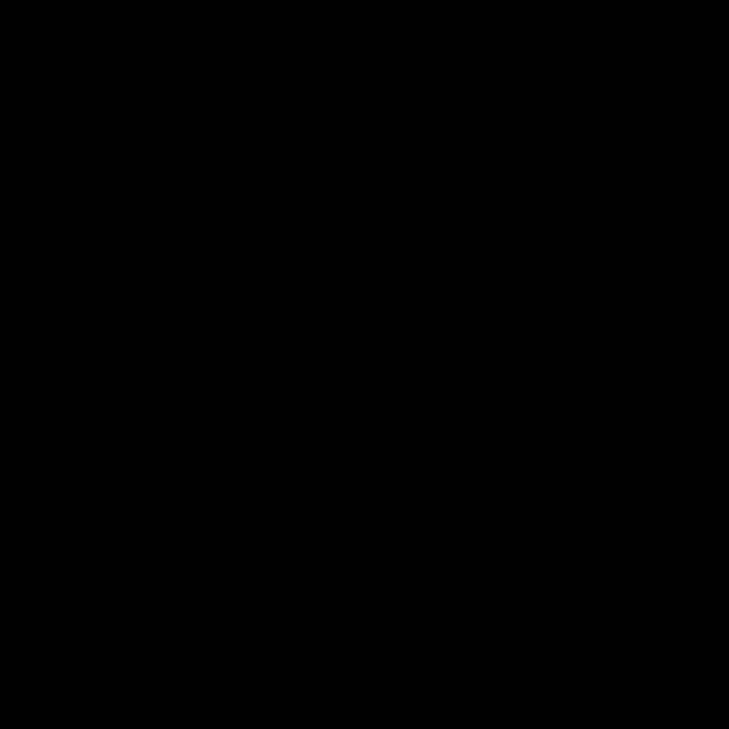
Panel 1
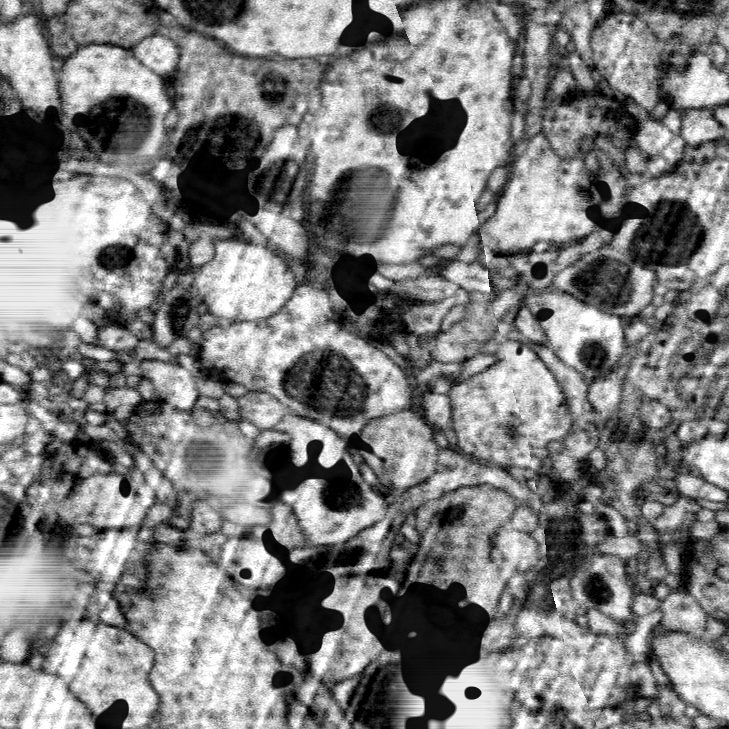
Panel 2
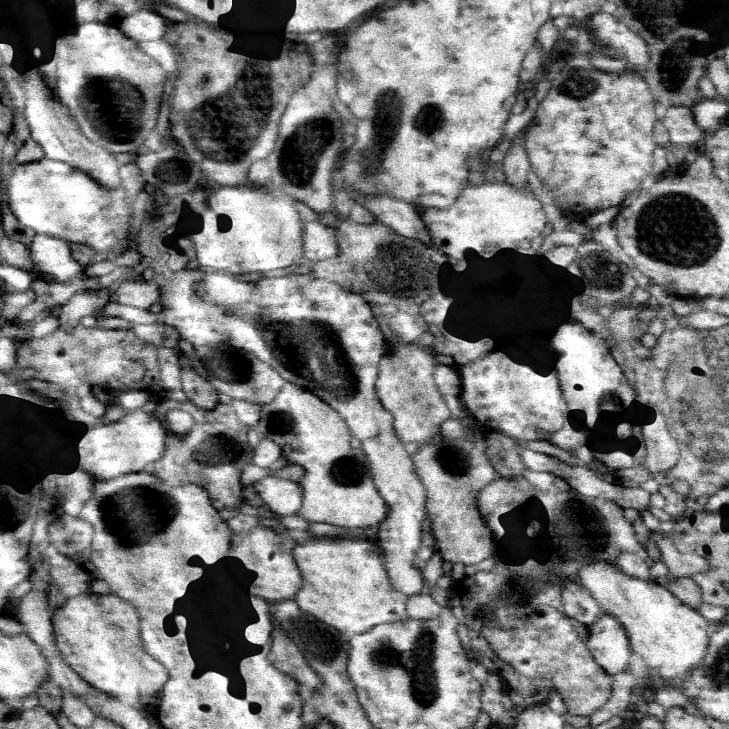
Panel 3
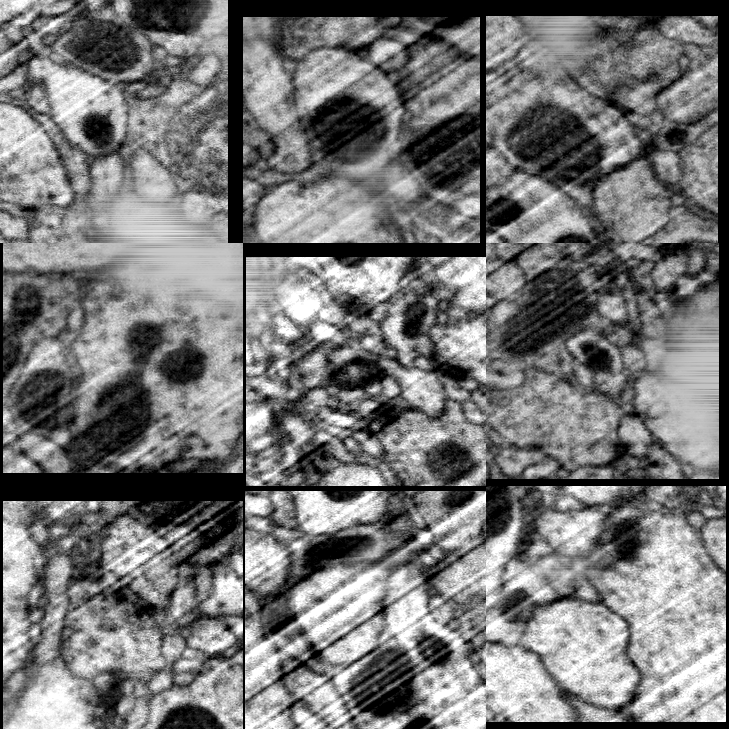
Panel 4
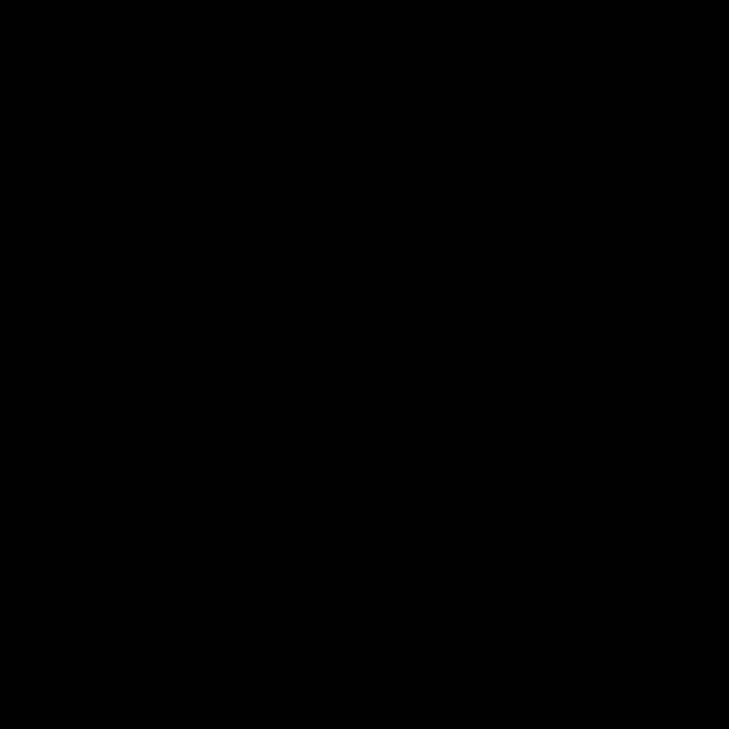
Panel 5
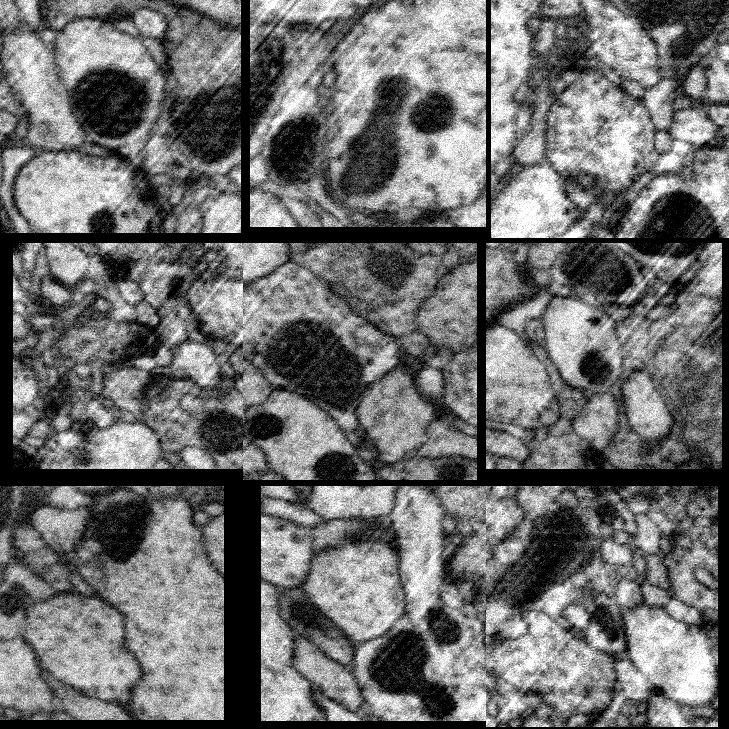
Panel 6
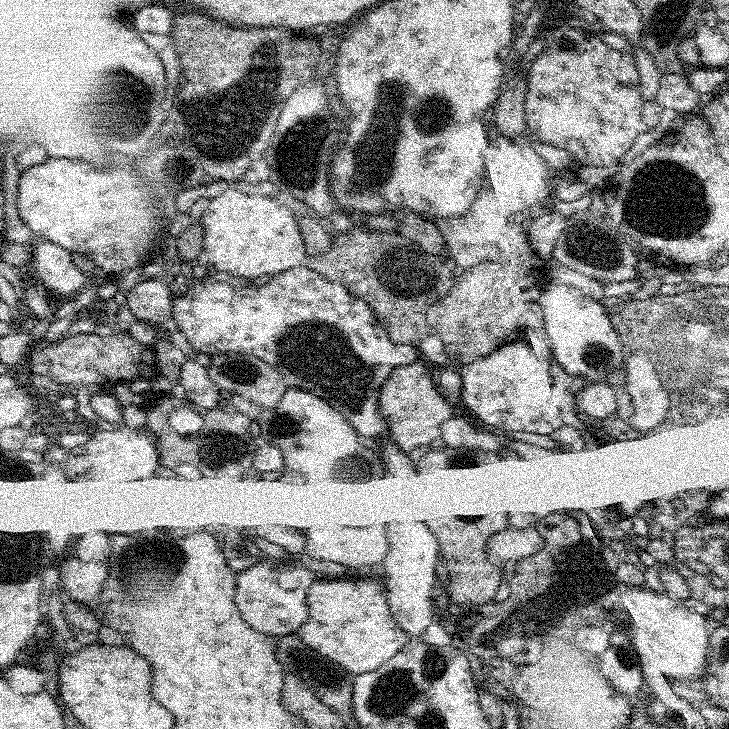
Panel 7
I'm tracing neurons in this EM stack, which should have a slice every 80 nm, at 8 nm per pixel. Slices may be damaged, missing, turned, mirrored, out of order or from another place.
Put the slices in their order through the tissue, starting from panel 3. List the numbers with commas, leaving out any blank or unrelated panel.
3, 7, 6, 4, 2

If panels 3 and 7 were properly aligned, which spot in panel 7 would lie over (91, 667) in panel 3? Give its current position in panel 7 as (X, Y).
(101, 714)

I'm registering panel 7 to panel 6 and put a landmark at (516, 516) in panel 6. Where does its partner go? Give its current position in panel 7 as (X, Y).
(536, 554)

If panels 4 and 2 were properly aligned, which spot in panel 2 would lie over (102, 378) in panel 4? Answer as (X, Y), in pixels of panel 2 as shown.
(346, 160)

